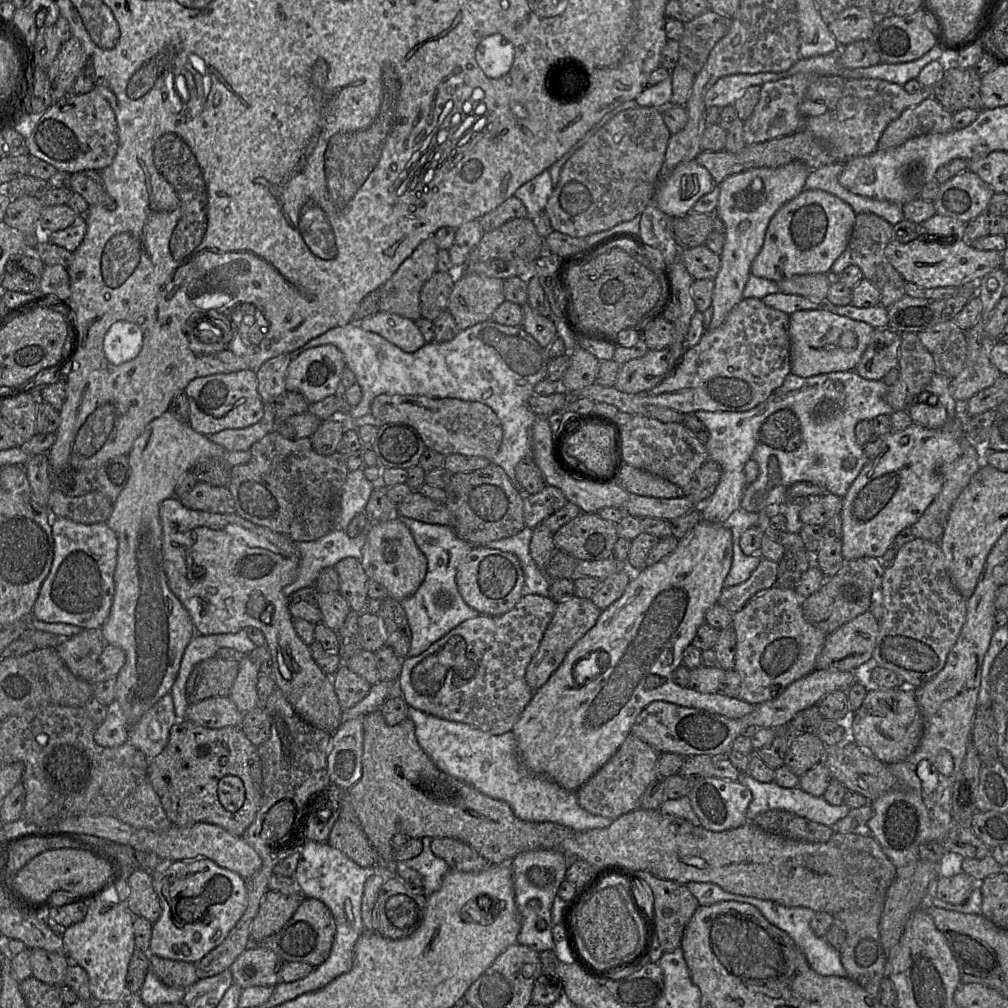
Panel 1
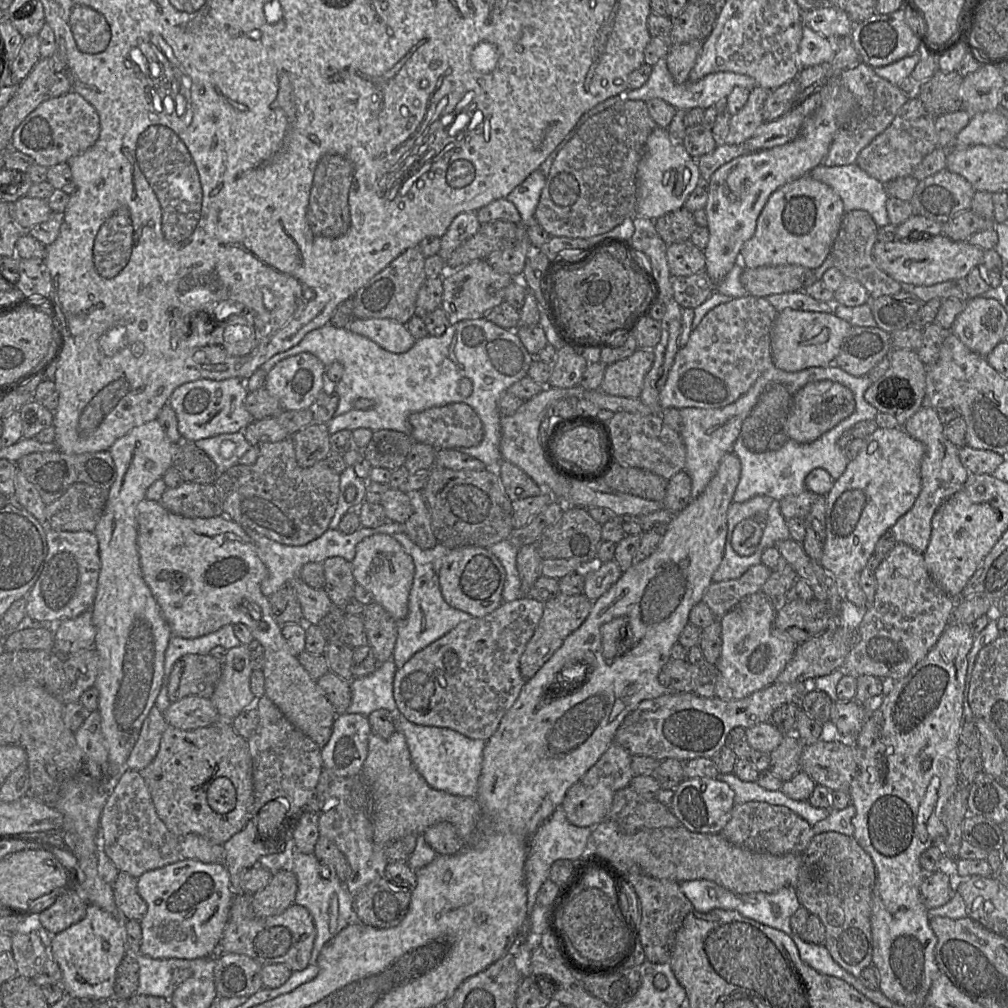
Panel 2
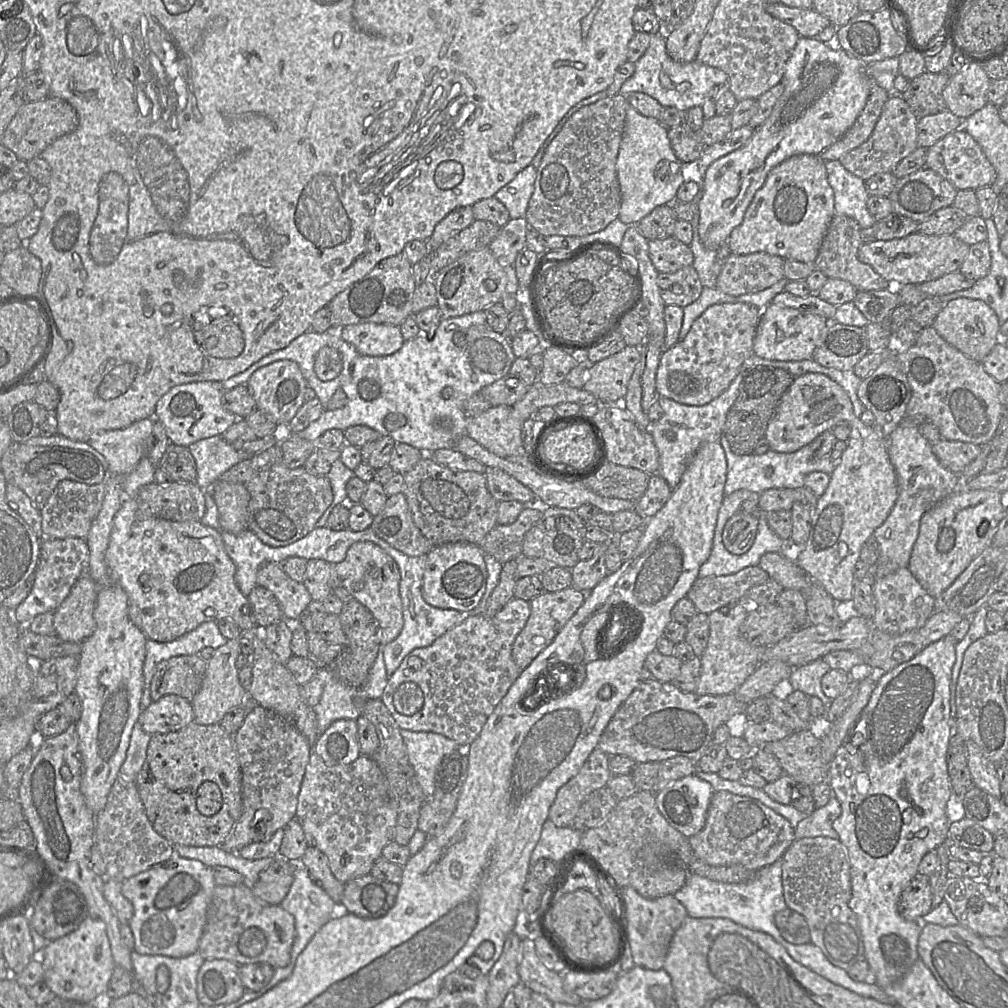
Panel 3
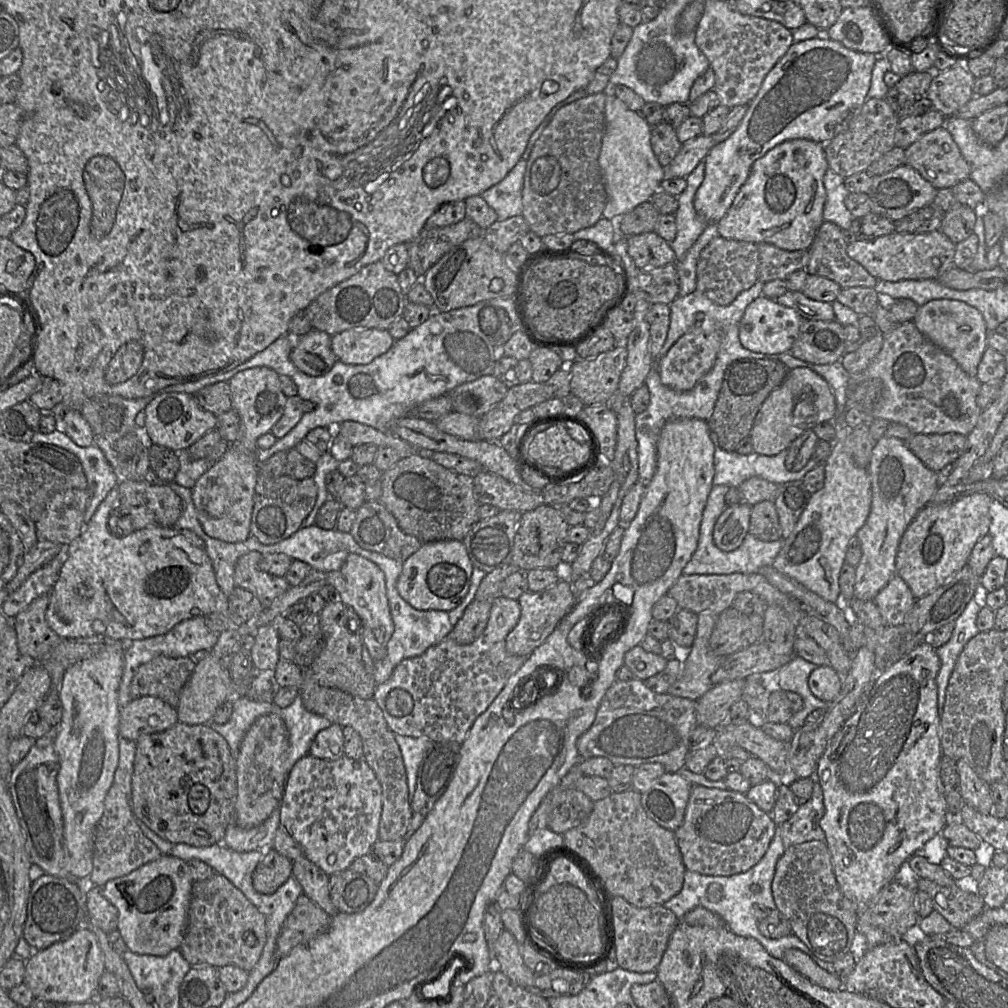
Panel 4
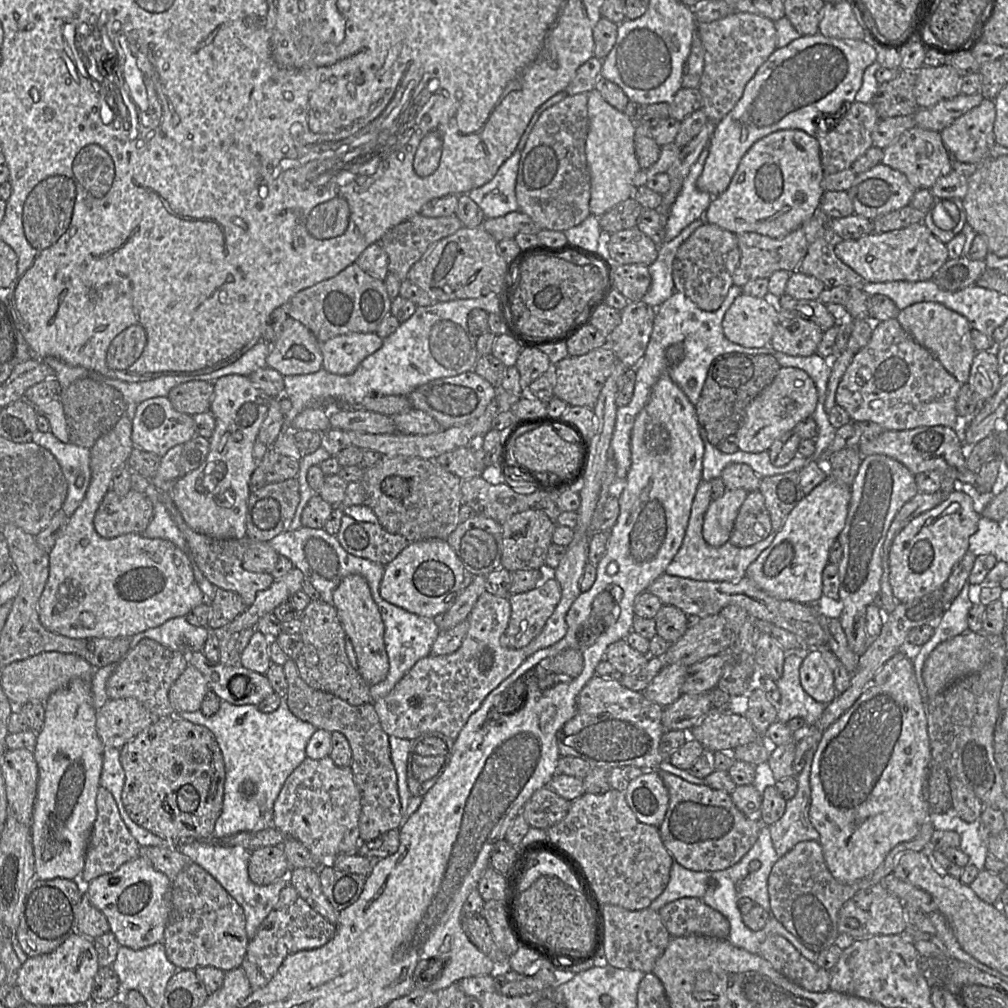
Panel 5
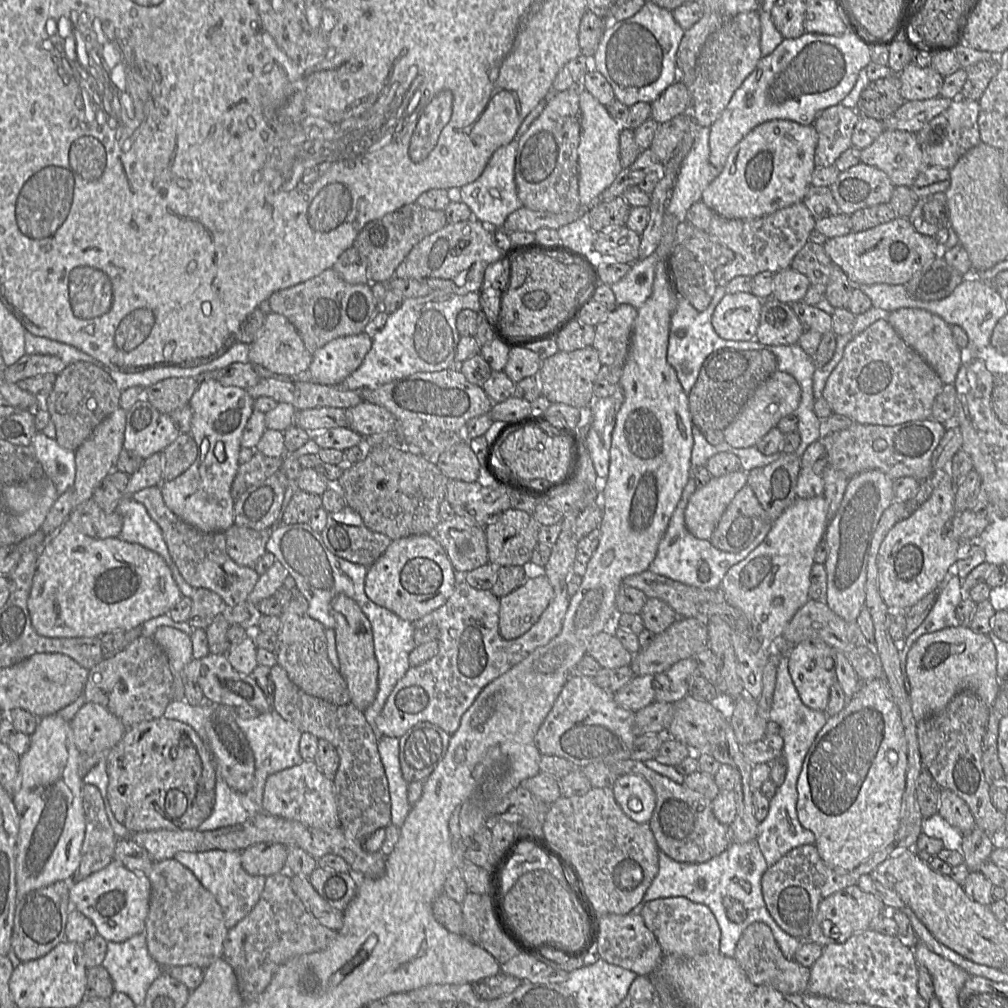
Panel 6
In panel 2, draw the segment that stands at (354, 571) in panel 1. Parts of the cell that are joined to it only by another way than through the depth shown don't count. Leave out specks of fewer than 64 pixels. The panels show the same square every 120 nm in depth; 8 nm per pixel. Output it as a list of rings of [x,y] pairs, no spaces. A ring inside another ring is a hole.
[[[335,556],[326,559],[322,565],[325,576],[323,590],[334,605],[343,607],[354,599],[354,588],[357,585],[352,575],[351,563]]]

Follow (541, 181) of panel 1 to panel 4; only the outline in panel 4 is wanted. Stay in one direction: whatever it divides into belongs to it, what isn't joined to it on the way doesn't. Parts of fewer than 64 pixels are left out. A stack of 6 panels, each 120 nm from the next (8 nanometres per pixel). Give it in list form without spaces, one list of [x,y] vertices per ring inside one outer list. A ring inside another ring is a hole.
[[[549,113],[540,126],[533,132],[522,157],[506,177],[480,194],[488,205],[494,209],[499,220],[522,215],[522,190],[528,156],[537,137],[541,135],[554,114]]]

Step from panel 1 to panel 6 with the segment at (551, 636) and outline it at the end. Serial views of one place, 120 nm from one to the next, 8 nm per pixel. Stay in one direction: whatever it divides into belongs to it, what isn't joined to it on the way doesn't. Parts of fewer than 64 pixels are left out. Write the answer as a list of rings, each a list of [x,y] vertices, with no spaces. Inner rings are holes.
[[[531,573],[523,585],[500,598],[499,631],[505,640],[516,639],[539,620],[554,597],[554,588],[543,573]]]

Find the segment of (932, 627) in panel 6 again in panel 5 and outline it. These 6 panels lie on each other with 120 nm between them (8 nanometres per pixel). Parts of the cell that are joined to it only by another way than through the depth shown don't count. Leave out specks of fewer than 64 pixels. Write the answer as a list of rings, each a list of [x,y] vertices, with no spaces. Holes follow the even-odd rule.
[[[967,583],[958,596],[952,601],[941,621],[935,627],[930,640],[921,647],[920,653],[912,660],[919,690],[925,704],[926,701],[931,700],[931,698],[928,697],[922,678],[922,670],[926,659],[940,643],[966,631],[970,631],[967,617],[973,603],[968,596],[969,585],[970,584]]]

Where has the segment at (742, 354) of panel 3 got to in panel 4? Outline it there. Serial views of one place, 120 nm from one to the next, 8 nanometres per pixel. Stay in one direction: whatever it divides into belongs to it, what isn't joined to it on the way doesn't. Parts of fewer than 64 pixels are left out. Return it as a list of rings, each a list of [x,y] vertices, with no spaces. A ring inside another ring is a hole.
[[[701,312],[697,313],[696,318],[695,325],[657,361],[661,382],[674,390],[685,391],[694,388],[714,366],[723,340],[723,331],[716,322]]]

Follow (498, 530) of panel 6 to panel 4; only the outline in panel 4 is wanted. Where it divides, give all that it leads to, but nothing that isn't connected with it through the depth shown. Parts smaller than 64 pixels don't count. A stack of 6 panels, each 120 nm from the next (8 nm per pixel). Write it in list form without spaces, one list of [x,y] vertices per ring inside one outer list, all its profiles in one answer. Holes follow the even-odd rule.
[[[544,504],[523,512],[514,537],[510,562],[520,571],[537,568],[554,569],[561,562],[561,553],[567,543],[569,527],[556,506]]]

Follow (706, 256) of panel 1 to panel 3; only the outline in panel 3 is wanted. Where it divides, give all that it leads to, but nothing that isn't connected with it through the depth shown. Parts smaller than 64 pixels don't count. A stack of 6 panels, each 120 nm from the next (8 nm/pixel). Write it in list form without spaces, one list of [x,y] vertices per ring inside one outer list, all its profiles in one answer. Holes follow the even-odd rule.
[[[674,236],[649,240],[649,256],[658,273],[673,273],[694,261],[690,246]]]

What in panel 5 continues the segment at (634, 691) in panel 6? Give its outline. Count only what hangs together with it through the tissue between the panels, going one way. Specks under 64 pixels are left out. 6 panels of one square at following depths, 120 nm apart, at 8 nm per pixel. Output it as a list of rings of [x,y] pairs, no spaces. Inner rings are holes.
[[[673,664],[662,668],[642,694],[649,701],[666,707],[682,695],[681,688],[687,676],[687,667]]]

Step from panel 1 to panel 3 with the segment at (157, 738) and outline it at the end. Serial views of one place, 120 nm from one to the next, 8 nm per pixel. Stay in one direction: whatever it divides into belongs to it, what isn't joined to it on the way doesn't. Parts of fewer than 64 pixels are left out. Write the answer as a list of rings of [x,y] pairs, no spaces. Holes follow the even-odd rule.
[[[136,723],[131,736],[126,758],[120,767],[120,775],[127,780],[135,781],[145,759],[151,735],[146,733],[140,723]]]

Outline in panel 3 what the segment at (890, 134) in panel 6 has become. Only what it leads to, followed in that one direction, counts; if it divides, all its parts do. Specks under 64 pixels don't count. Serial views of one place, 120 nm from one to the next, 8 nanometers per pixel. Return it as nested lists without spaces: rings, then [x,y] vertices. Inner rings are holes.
[[[963,128],[950,132],[927,148],[925,167],[937,172],[958,190],[991,187],[996,179],[996,171],[981,146]]]

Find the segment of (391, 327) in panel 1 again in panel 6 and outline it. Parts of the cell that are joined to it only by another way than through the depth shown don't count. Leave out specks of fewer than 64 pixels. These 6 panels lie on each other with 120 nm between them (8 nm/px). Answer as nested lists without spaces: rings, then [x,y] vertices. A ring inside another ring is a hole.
[[[365,333],[336,338],[312,354],[309,366],[310,382],[339,385],[362,364],[372,346],[372,338]]]

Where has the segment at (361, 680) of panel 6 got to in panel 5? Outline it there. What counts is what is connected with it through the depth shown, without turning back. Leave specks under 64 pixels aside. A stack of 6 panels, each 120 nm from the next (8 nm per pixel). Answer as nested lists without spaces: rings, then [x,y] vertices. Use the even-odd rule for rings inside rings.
[[[360,575],[345,577],[333,592],[332,605],[353,646],[357,671],[369,687],[380,683],[388,673],[389,661],[384,645],[384,624],[367,581]]]

